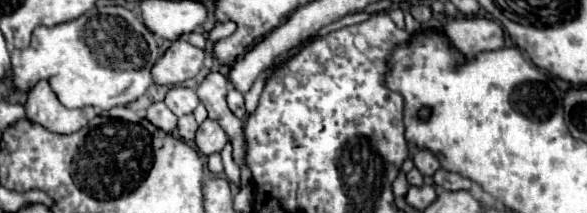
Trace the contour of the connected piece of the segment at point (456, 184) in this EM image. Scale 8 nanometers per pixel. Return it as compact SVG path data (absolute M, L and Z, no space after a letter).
M437 170L437 174L433 176L433 180L435 180L435 186L439 186L439 188L443 188L443 190L469 190L471 188L471 180L467 180L467 178L461 178L459 174L453 174L453 172L447 172L447 170Z

